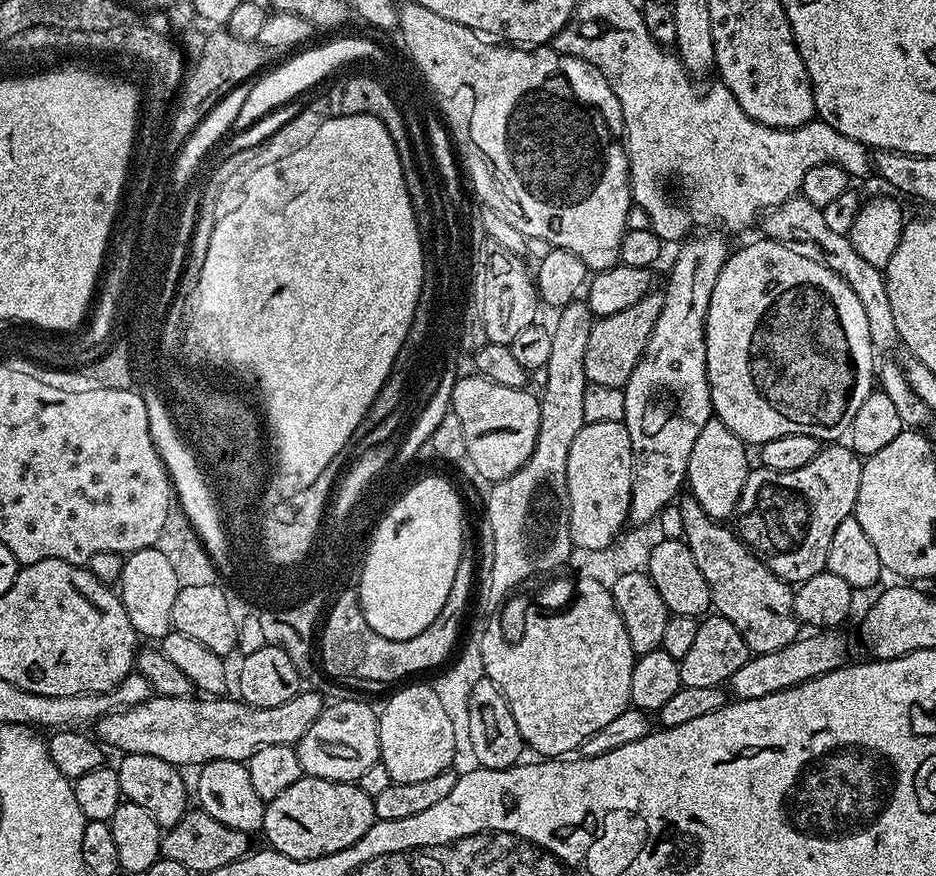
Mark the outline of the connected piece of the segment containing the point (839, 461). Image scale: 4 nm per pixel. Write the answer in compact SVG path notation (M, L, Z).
M832 442L806 466L789 472L753 467L736 504L734 531L778 578L799 586L825 571L834 530L856 511L861 457L851 447Z

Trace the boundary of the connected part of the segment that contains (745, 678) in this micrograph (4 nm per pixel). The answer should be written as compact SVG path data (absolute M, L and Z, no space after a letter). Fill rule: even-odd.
M816 630L808 634L812 636L804 634L790 642L790 646L782 646L782 650L749 655L748 661L738 666L727 682L731 695L737 700L766 698L766 694L793 688L841 667L849 659L848 640L842 633L840 630Z

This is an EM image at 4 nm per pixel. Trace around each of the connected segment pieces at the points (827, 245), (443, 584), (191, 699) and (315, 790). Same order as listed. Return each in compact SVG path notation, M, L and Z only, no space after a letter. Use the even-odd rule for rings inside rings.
M797 194L791 200L782 202L771 209L763 217L763 235L769 240L776 240L779 244L795 246L804 256L811 256L819 260L830 270L837 272L842 279L858 294L858 302L862 302L862 310L866 310L866 318L870 322L870 338L873 349L888 352L892 347L897 347L900 335L894 326L894 310L890 310L890 294L886 294L886 282L881 269L870 266L858 250L849 242L847 236L837 234L830 230L824 217L824 209L806 202L803 196Z
M427 478L427 482L414 486L401 500L394 502L392 516L378 526L376 541L370 542L369 567L362 574L362 612L368 612L368 622L382 638L405 640L422 634L438 610L446 606L450 586L454 586L454 574L458 574L458 562L466 533L464 533L464 508L460 505L461 493L457 489L448 492L448 485L440 484L438 478Z
M307 690L297 692L294 698L290 698L290 702L282 702L278 706L250 706L239 698L228 699L197 698L195 695L170 698L153 694L134 706L117 708L115 712L107 712L105 716L101 716L95 721L94 736L109 749L117 748L117 753L150 754L154 758L162 758L162 762L170 762L177 766L185 766L184 764L203 766L212 764L215 760L246 762L254 753L266 746L294 746L302 738L302 734L306 734L306 730L314 726L314 722L326 707L326 700L318 693Z
M303 775L294 786L282 790L278 798L265 803L262 836L283 856L313 860L354 846L376 821L373 797L355 783Z

